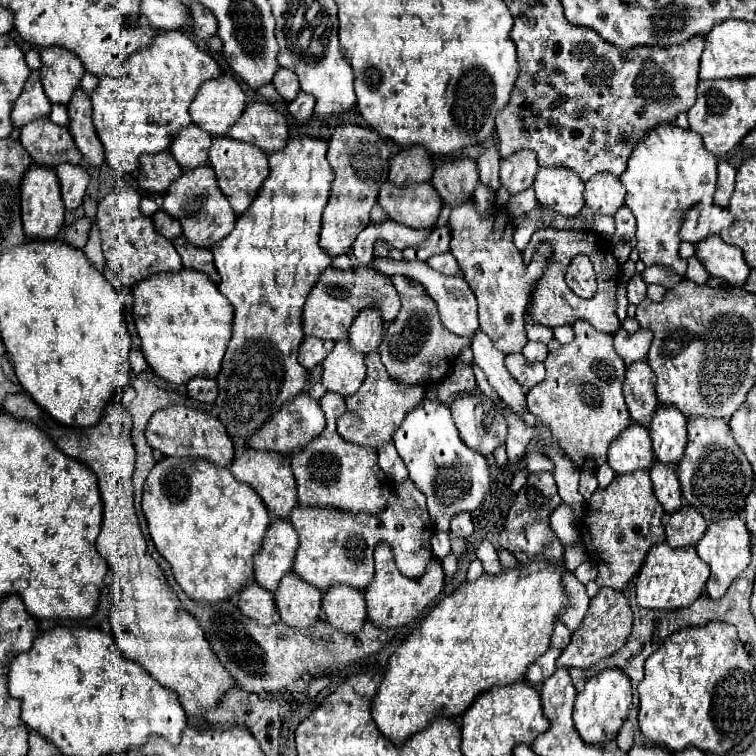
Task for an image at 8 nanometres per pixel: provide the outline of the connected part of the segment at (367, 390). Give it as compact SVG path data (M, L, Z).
M371 351L371 355L365 355L365 365L367 365L367 377L359 391L351 397L347 397L347 411L343 417L337 419L337 431L343 439L359 445L369 445L369 447L383 447L385 443L391 441L395 429L401 425L403 417L425 397L423 385L409 387L407 383L395 383L389 375L387 369L381 363L379 351Z

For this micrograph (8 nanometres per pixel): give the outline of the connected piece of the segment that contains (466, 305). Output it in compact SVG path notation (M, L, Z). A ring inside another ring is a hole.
M375 257L373 259L373 269L375 271L381 271L383 275L405 275L413 281L419 281L427 293L437 301L439 305L439 315L441 315L441 321L443 325L453 331L455 335L461 335L461 337L471 337L477 327L479 327L479 321L477 321L477 301L475 301L475 295L473 291L469 289L469 285L465 283L463 275L459 277L447 277L431 267L427 267L427 261L395 261L395 259L387 259L387 257Z

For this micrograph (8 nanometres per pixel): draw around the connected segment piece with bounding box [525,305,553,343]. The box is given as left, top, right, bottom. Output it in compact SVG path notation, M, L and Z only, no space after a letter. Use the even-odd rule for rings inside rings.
M531 305L527 309L527 319L525 319L525 331L527 331L527 339L529 341L541 341L541 343L547 343L551 337L553 337L553 331L549 327L543 327L543 325L537 325L531 321Z

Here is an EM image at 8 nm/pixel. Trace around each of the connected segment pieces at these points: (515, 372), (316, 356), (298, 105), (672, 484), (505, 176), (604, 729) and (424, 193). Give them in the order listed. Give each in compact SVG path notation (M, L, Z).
M521 353L511 354L505 358L505 366L511 376L523 385L525 389L535 387L545 377L545 366L543 362L528 362Z
M305 337L301 347L299 347L299 363L305 369L313 369L315 365L323 363L323 359L329 355L333 345L335 345L333 341L325 341L325 339L317 339L317 337Z
M299 93L297 95L297 99L294 99L289 103L289 113L297 121L307 121L309 117L311 117L311 113L313 113L315 106L315 98L312 95L307 95L307 93Z
M655 461L649 473L651 473L651 481L653 481L653 493L657 495L663 509L667 513L677 511L683 503L681 503L681 485L677 479L675 465Z
M517 151L507 159L501 159L501 185L509 189L511 195L525 191L533 185L537 173L535 151Z
M617 667L603 669L601 673L587 679L583 691L577 693L573 707L573 721L583 741L603 745L605 741L613 739L619 733L623 719L629 713L629 707L631 707L631 681L627 679L627 675L623 675L623 671Z
M385 181L379 191L377 203L393 221L417 229L435 225L443 205L437 189L429 181L405 187L397 187L395 183Z

